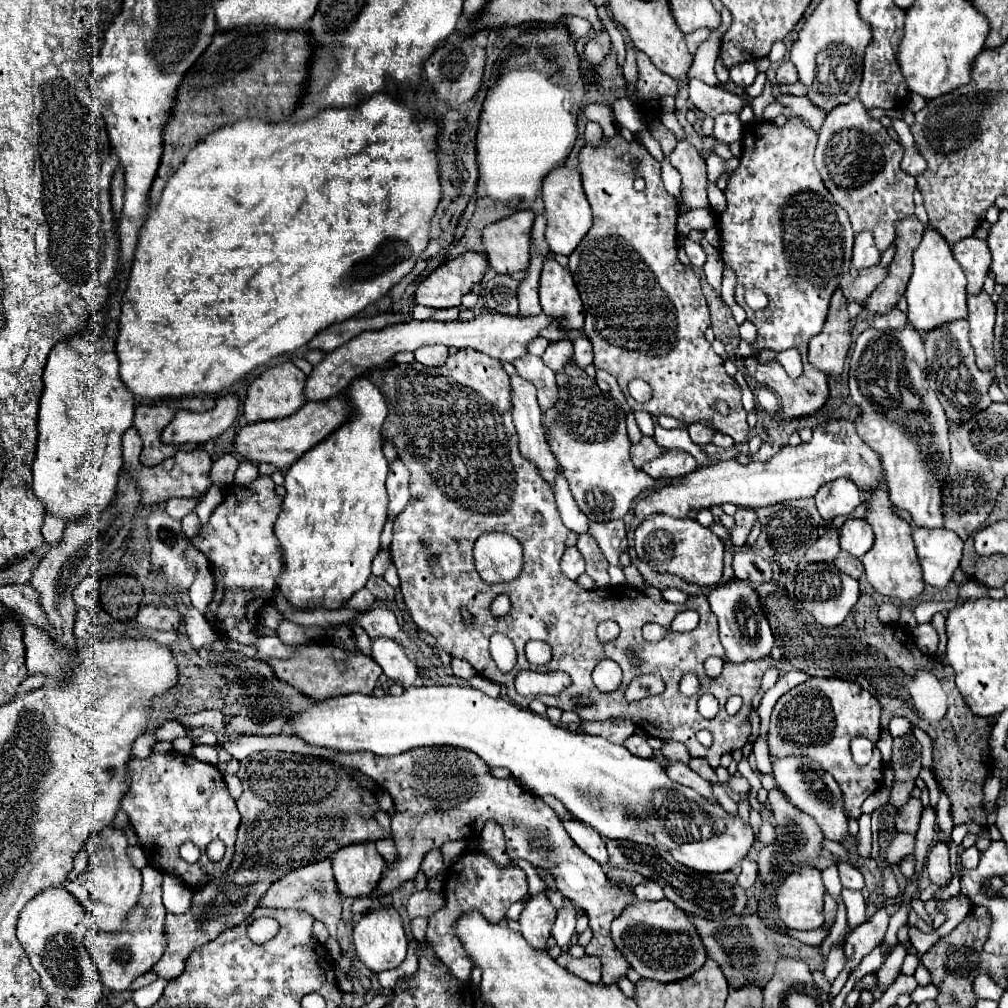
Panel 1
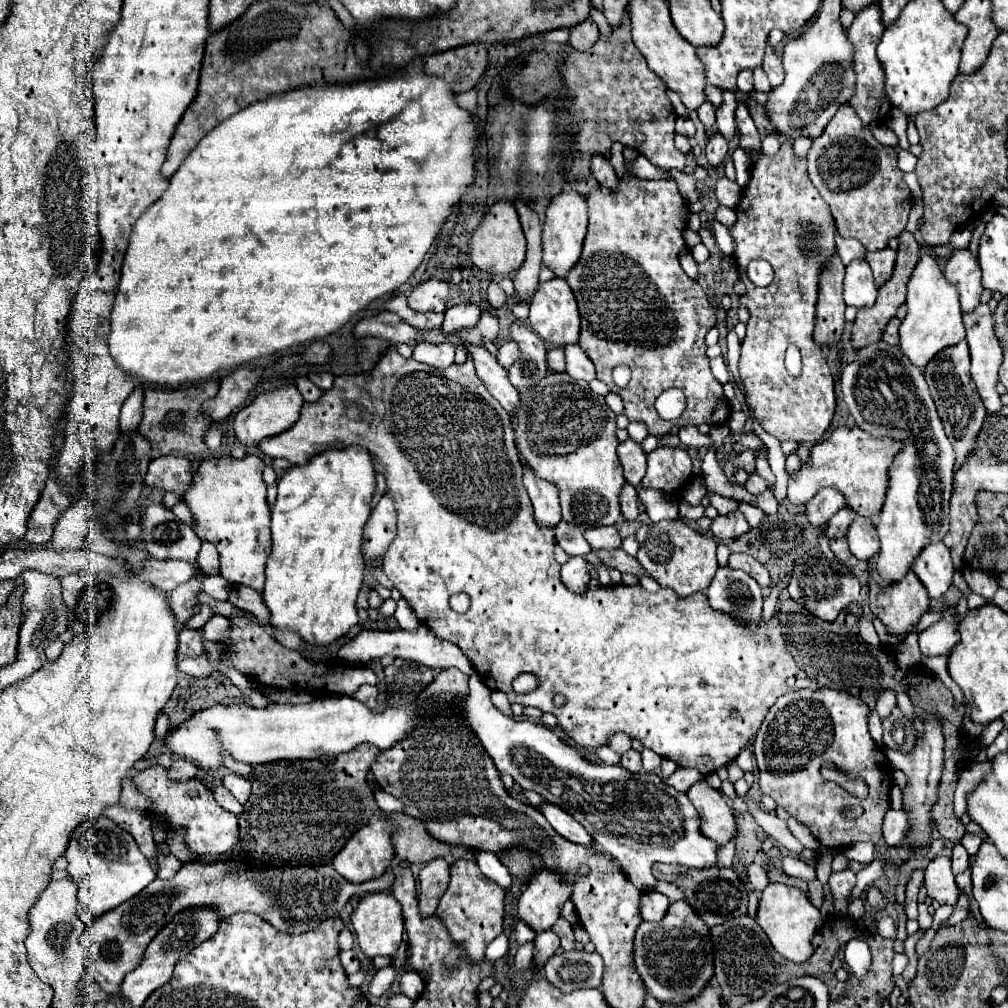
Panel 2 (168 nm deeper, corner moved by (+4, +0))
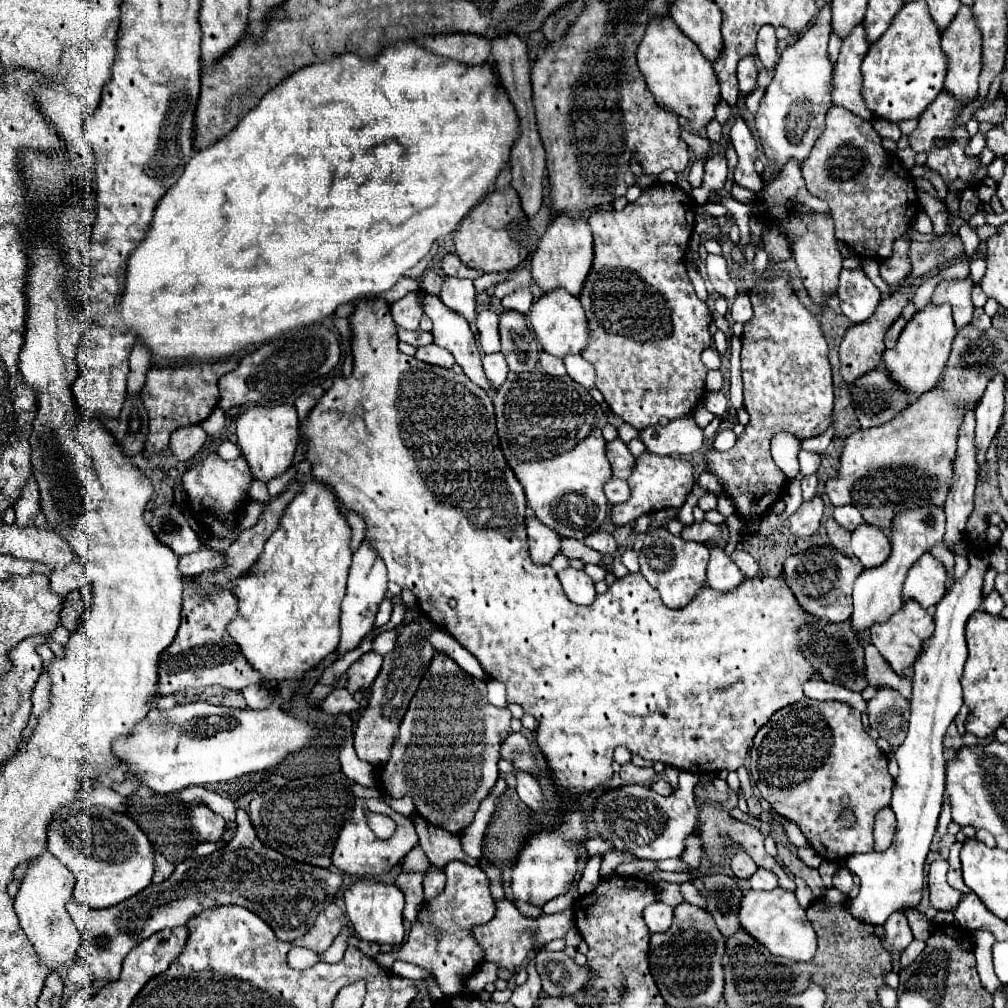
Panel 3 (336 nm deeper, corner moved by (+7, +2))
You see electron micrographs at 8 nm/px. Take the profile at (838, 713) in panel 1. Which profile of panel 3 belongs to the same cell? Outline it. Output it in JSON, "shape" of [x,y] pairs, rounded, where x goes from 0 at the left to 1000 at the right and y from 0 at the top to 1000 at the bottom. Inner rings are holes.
{"shape":[[[804,691],[774,703],[752,725],[748,731],[748,743],[744,745],[744,771],[766,803],[778,813],[788,814],[806,842],[821,854],[837,854],[847,846],[861,846],[865,842],[867,809],[883,799],[887,779],[887,773],[881,767],[881,751],[871,743],[869,735],[859,729],[853,705],[833,695],[810,695]],[[837,803],[845,805],[849,811],[845,820],[839,820],[833,814]]]}

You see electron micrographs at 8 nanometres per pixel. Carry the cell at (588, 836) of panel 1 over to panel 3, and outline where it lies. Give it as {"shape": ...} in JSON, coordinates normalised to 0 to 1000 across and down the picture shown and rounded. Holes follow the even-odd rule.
{"shape":[[[510,761],[510,769],[512,769],[512,785],[514,785],[514,791],[526,803],[538,803],[540,801],[540,795],[538,795],[538,785],[534,781],[534,775],[526,767],[522,767],[522,765],[514,763],[514,761]]]}

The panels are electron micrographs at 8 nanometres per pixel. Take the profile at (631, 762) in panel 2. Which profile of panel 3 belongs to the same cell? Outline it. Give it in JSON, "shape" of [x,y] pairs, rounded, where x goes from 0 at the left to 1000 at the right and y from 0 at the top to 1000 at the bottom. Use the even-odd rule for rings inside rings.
{"shape":[[[623,757],[615,763],[615,771],[617,771],[619,779],[643,779],[651,771],[651,767],[649,767],[649,763],[631,761],[631,759]]]}

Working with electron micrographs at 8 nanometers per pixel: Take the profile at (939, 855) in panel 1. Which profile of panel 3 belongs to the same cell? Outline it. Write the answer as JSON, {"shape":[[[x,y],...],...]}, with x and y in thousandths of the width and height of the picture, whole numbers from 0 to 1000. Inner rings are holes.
{"shape":[[[931,852],[931,854],[923,856],[921,882],[923,882],[923,896],[929,904],[946,904],[954,890],[952,884],[944,882],[940,878],[938,866],[940,866],[940,854]]]}

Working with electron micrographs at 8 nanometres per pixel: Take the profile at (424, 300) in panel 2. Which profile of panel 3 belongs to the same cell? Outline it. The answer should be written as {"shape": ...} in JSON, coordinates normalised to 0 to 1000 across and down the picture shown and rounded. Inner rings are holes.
{"shape":[[[407,291],[399,297],[395,297],[393,301],[389,301],[389,316],[395,324],[399,324],[403,328],[415,326],[415,320],[421,313],[417,295],[419,295],[419,291]]]}

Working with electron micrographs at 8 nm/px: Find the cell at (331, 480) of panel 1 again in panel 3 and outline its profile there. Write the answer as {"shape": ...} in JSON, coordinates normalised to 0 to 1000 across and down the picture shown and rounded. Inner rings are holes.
{"shape":[[[304,477],[302,479],[302,485],[292,493],[292,497],[286,501],[280,517],[278,517],[278,523],[272,527],[272,531],[264,537],[262,541],[262,547],[250,563],[248,563],[248,568],[232,574],[230,578],[230,588],[232,592],[236,594],[236,610],[228,616],[226,620],[226,630],[236,638],[242,654],[246,654],[248,662],[252,662],[264,680],[268,682],[276,682],[278,678],[282,676],[298,676],[302,674],[302,668],[312,664],[323,650],[327,650],[333,642],[335,642],[335,636],[337,636],[337,598],[341,594],[341,588],[343,588],[343,574],[345,574],[345,564],[347,564],[347,559],[349,559],[349,547],[347,547],[347,533],[349,533],[349,525],[345,521],[345,517],[341,515],[341,511],[337,509],[337,505],[333,503],[333,493],[329,487],[325,487],[321,481],[313,479],[313,477]]]}

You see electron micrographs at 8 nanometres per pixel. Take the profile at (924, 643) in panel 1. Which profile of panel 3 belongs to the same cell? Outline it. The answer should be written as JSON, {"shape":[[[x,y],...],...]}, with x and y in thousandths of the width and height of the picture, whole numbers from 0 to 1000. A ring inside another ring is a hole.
{"shape":[[[978,547],[962,549],[962,563],[954,574],[948,574],[935,596],[929,600],[929,626],[923,634],[917,636],[917,646],[907,660],[905,672],[905,691],[903,691],[903,721],[899,735],[889,745],[889,755],[893,759],[893,767],[885,785],[885,805],[889,807],[891,820],[887,828],[887,836],[875,844],[863,844],[857,848],[843,848],[839,852],[839,860],[851,868],[853,884],[847,892],[843,892],[841,904],[857,916],[877,918],[877,914],[887,906],[901,906],[911,902],[915,894],[917,880],[917,856],[923,844],[923,836],[931,818],[931,809],[937,797],[937,749],[935,749],[935,733],[954,701],[954,682],[952,672],[960,652],[956,622],[966,606],[972,604],[974,598],[974,578],[978,564],[982,563],[982,555]]]}

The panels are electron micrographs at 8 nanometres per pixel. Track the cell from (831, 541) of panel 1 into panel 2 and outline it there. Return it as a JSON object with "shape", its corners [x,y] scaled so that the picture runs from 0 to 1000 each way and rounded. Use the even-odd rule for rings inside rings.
{"shape":[[[834,505],[834,507],[830,507],[830,509],[824,513],[824,517],[820,519],[820,523],[818,523],[820,535],[826,537],[826,535],[838,533],[838,529],[840,529],[840,525],[842,525],[842,521],[844,521],[846,515],[848,515],[848,509],[846,509],[844,505]]]}

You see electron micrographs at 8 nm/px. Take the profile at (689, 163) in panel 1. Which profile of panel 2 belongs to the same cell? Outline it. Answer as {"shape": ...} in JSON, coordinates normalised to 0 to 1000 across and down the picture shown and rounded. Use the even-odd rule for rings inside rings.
{"shape":[[[622,13],[618,17],[618,25],[614,29],[608,29],[608,35],[604,39],[596,37],[592,45],[578,53],[564,53],[557,74],[566,94],[566,130],[570,132],[570,142],[566,146],[568,158],[563,164],[563,176],[578,178],[586,174],[586,154],[596,152],[604,156],[608,140],[616,140],[618,144],[632,148],[654,168],[680,168],[680,154],[668,144],[670,122],[652,122],[656,118],[670,120],[672,116],[666,100],[660,94],[662,86],[656,76],[652,76],[642,66],[640,57],[628,45]]]}

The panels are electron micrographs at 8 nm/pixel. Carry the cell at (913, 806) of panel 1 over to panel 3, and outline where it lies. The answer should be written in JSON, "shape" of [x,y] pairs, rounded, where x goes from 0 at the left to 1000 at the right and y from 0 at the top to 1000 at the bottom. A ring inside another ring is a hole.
{"shape":[[[883,801],[871,805],[867,820],[867,844],[879,844],[879,840],[883,840],[885,836],[887,824],[889,824],[887,805],[883,805]]]}

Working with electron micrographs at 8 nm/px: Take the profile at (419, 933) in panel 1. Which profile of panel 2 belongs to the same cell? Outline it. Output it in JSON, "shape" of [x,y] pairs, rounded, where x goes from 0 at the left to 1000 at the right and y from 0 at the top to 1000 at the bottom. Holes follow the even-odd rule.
{"shape":[[[441,852],[426,854],[416,864],[416,906],[426,910],[432,906],[438,888],[445,878],[445,856]]]}

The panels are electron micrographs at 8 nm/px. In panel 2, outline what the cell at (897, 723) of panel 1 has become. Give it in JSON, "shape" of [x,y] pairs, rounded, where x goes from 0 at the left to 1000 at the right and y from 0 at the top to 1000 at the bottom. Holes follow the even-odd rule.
{"shape":[[[878,686],[876,691],[870,695],[870,707],[872,707],[874,713],[880,711],[888,701],[890,701],[890,693],[888,693],[886,686]]]}

